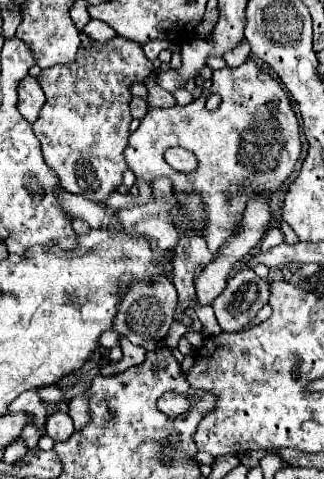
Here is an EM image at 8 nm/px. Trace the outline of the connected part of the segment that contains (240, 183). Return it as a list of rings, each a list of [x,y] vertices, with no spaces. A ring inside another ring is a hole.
[[[247,59],[237,69],[225,67],[225,69],[213,71],[211,93],[217,93],[223,99],[223,103],[215,111],[205,109],[205,95],[193,99],[185,107],[181,107],[181,105],[175,105],[171,109],[149,107],[147,115],[141,119],[139,129],[133,131],[129,137],[129,145],[125,149],[125,159],[127,159],[129,169],[135,173],[135,177],[147,181],[149,185],[159,177],[169,177],[175,193],[179,193],[179,195],[199,193],[201,195],[201,199],[205,201],[205,211],[209,211],[205,225],[203,225],[205,227],[203,235],[207,239],[209,251],[213,255],[219,255],[223,245],[227,243],[227,239],[239,231],[247,201],[253,195],[275,193],[279,189],[279,185],[291,175],[291,171],[295,169],[295,163],[301,155],[301,141],[299,141],[299,121],[291,107],[289,95],[285,93],[285,89],[281,87],[281,83],[277,79],[273,79],[269,73],[261,71],[251,59]],[[177,145],[195,153],[197,169],[193,173],[179,173],[165,163],[163,153],[169,147],[177,147]]]

